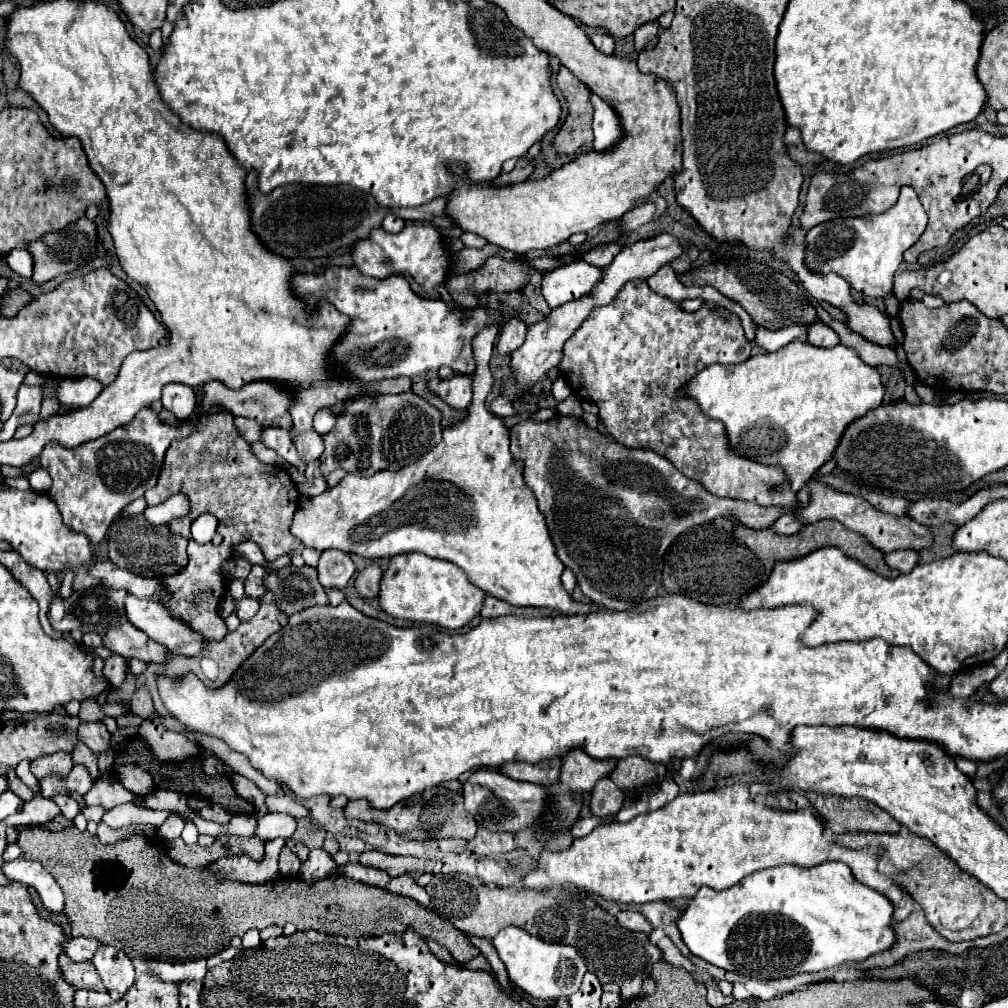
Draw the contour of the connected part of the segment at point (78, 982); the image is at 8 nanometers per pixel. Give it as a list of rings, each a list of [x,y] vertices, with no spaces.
[[[59,956],[59,970],[63,980],[67,980],[71,986],[85,988],[85,990],[99,990],[105,992],[101,978],[97,976],[95,968],[89,962],[73,962],[69,956]]]

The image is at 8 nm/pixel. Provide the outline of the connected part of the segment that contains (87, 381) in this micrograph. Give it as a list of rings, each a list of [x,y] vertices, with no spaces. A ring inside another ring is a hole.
[[[61,378],[57,384],[47,380],[41,386],[43,398],[51,396],[59,402],[59,406],[65,406],[65,408],[87,406],[99,396],[101,390],[103,386],[93,378]]]

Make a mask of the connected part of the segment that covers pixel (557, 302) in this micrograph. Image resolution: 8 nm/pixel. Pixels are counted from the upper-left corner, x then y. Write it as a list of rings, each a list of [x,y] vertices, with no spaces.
[[[573,260],[563,264],[543,276],[541,292],[551,308],[557,308],[565,302],[585,296],[593,284],[601,278],[601,268],[595,268],[587,262]]]

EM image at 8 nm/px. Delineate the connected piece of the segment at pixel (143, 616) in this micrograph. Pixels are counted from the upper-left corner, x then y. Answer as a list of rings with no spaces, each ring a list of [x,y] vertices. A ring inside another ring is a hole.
[[[127,596],[125,616],[135,628],[145,632],[151,640],[163,644],[171,654],[197,656],[207,644],[201,634],[173,618],[155,600],[139,600],[135,596]]]

